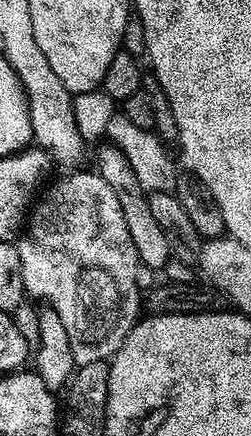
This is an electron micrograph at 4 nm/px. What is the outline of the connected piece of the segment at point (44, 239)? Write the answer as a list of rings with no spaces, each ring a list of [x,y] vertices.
[[[82,170],[64,173],[67,175],[60,182],[53,183],[47,195],[34,203],[17,242],[23,289],[32,299],[40,298],[43,304],[61,316],[61,324],[69,336],[69,348],[73,348],[79,366],[114,358],[141,314],[141,291],[137,288],[136,277],[140,260],[137,248],[133,248],[133,240],[129,240],[129,228],[125,228],[121,204],[117,196],[113,196],[113,188],[105,184],[98,172],[91,171],[90,174]]]

